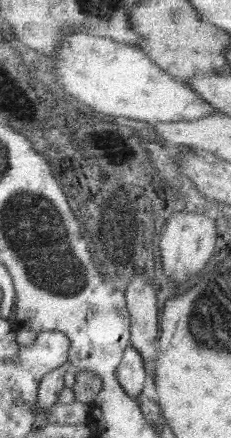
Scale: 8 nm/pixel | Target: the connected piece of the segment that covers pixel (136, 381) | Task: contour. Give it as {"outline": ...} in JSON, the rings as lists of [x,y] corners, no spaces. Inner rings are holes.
{"outline":[[[129,346],[124,352],[122,363],[118,367],[118,379],[123,385],[123,388],[134,399],[138,394],[143,392],[145,380],[147,380],[148,371],[145,370],[145,359],[139,350]]]}

